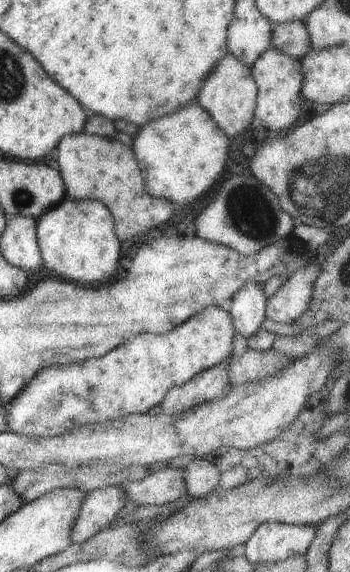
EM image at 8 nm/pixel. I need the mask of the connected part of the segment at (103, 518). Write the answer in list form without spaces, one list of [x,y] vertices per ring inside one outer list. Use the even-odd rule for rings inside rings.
[[[110,485],[87,492],[80,514],[73,524],[72,540],[76,544],[87,541],[100,529],[116,520],[116,514],[128,504],[120,486]]]

